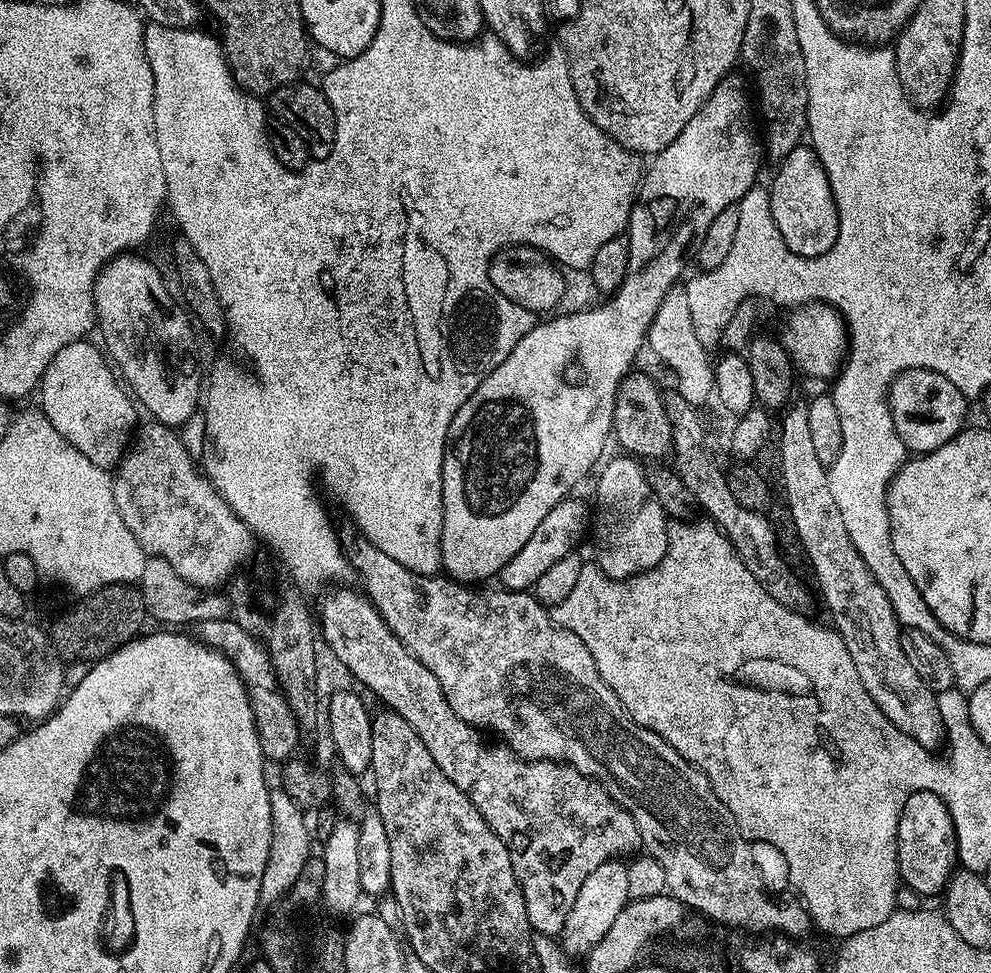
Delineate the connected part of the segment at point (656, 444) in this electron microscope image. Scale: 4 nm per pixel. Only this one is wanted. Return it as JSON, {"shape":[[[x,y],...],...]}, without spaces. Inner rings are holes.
{"shape":[[[633,371],[624,377],[620,390],[616,393],[614,418],[612,426],[614,436],[620,439],[625,453],[635,454],[637,457],[664,456],[673,451],[674,420],[668,417],[668,408],[660,397],[660,388],[644,372]]]}

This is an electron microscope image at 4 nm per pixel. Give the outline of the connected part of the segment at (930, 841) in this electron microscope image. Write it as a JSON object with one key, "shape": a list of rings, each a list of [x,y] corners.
{"shape":[[[930,790],[912,792],[906,798],[906,806],[902,806],[902,814],[898,822],[898,862],[900,863],[900,878],[905,885],[920,893],[921,897],[928,898],[935,892],[943,893],[948,886],[948,881],[958,868],[958,855],[956,853],[956,827],[952,821],[950,810],[946,802]]]}

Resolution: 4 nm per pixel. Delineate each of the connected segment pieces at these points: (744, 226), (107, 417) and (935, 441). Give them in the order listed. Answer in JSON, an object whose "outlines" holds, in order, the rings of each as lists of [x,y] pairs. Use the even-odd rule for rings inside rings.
{"outlines":[[[[753,185],[752,189],[737,201],[738,227],[734,234],[733,245],[726,258],[722,260],[718,267],[705,269],[698,272],[698,275],[685,281],[686,298],[689,301],[690,318],[693,319],[694,334],[698,337],[698,342],[707,349],[717,347],[721,343],[722,331],[731,322],[733,314],[746,298],[757,297],[764,299],[780,300],[786,296],[786,288],[780,285],[780,276],[776,273],[776,268],[799,269],[807,258],[798,255],[786,246],[782,234],[774,222],[771,212],[770,193],[761,185]]],[[[87,339],[76,340],[51,356],[38,381],[38,408],[50,426],[86,454],[90,462],[112,470],[119,465],[133,439],[138,424],[137,405],[118,379],[105,353],[97,345],[96,349],[88,343]]],[[[907,368],[905,372],[899,372],[892,383],[890,403],[896,429],[905,445],[913,453],[923,454],[950,442],[966,424],[964,415],[968,412],[968,404],[964,394],[950,378],[930,368]]]]}

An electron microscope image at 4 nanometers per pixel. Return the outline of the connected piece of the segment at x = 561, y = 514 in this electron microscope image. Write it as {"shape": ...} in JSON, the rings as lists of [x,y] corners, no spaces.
{"shape":[[[567,496],[556,503],[545,518],[535,527],[534,534],[527,539],[526,545],[502,569],[499,569],[499,583],[509,591],[527,591],[537,584],[540,576],[548,572],[561,558],[573,553],[592,526],[591,507],[582,501]]]}

